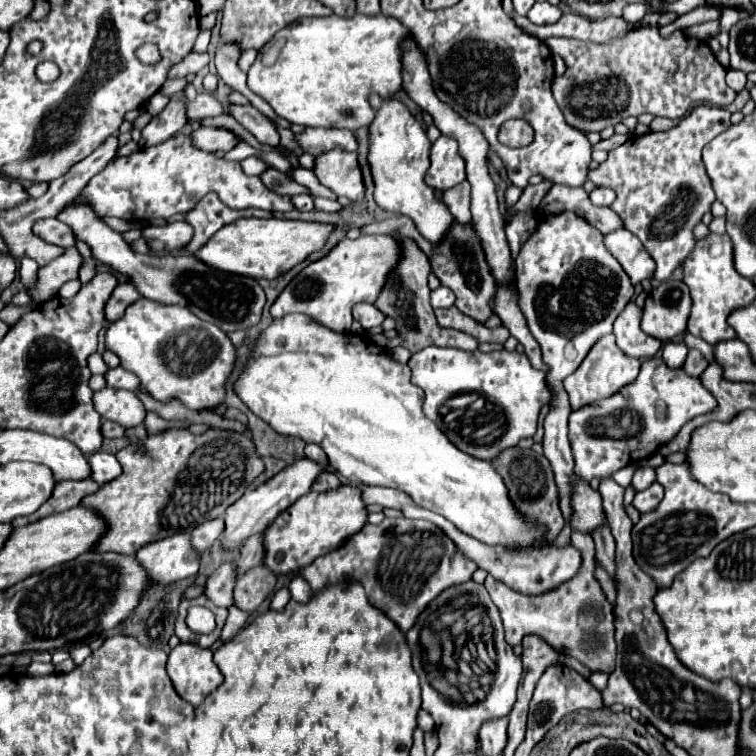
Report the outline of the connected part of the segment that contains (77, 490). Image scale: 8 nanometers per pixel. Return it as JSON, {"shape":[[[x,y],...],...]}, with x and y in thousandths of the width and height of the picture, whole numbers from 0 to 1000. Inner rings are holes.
{"shape":[[[122,631],[108,634],[108,636],[77,636],[74,644],[71,644],[71,652],[66,657],[66,663],[61,663],[61,668],[56,668],[56,673],[48,673],[48,679],[40,679],[40,684],[24,684],[24,689],[16,689],[16,694],[19,697],[37,694],[37,692],[45,692],[45,689],[66,681],[66,679],[95,673],[114,655],[122,655],[130,644],[132,642]]]}

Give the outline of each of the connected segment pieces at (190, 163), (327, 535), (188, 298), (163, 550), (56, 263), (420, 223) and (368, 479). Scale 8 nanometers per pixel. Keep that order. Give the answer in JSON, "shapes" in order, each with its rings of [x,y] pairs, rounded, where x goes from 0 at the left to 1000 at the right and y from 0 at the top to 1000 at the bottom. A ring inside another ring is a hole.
{"shapes":[[[[243,176],[225,181],[225,187],[217,187],[214,192],[204,192],[198,197],[190,194],[190,197],[185,197],[175,205],[167,205],[167,208],[153,205],[114,245],[114,253],[108,253],[108,255],[114,255],[114,261],[119,261],[119,266],[124,266],[124,276],[130,276],[130,282],[135,282],[135,287],[159,287],[167,292],[196,292],[204,287],[225,290],[228,284],[249,282],[278,253],[283,253],[291,261],[291,266],[296,266],[307,276],[325,276],[325,274],[341,274],[341,276],[352,276],[352,279],[386,279],[389,276],[384,269],[384,261],[370,261],[362,253],[352,250],[349,242],[344,239],[344,234],[323,231],[323,226],[317,224],[317,216],[288,210],[283,202],[272,202],[272,200],[259,197],[254,192],[254,184]]],[[[450,642],[429,652],[410,649],[399,655],[389,668],[384,668],[378,676],[373,676],[362,687],[362,692],[349,702],[349,724],[352,724],[349,747],[354,747],[354,753],[362,761],[378,761],[392,753],[399,753],[426,731],[447,726],[484,692],[487,692],[487,676],[479,663],[476,644]]],[[[103,258],[95,263],[79,282],[77,290],[98,306],[98,313],[103,319],[111,319],[124,343],[132,348],[143,351],[148,358],[167,364],[183,388],[193,396],[214,398],[222,403],[238,403],[249,406],[262,422],[283,427],[291,433],[296,440],[307,438],[323,438],[344,425],[347,406],[349,406],[349,385],[341,377],[339,369],[323,366],[323,364],[310,364],[299,361],[291,356],[280,356],[272,348],[267,348],[259,337],[183,337],[169,319],[151,303],[146,303],[132,284],[124,282],[124,276],[116,271],[116,266]]],[[[251,705],[193,718],[180,737],[193,750],[198,769],[220,774],[259,761],[265,750],[265,731],[251,718]]],[[[87,329],[87,335],[77,343],[71,343],[69,348],[63,348],[61,353],[50,356],[50,366],[48,374],[42,377],[42,382],[37,382],[37,390],[42,393],[42,401],[58,401],[66,393],[74,393],[79,380],[93,372],[93,369],[103,369],[103,356],[106,356],[108,340],[103,335],[103,329]]],[[[500,123],[487,128],[492,144],[497,147],[497,157],[489,163],[489,197],[487,197],[487,218],[495,239],[495,266],[516,282],[529,282],[542,287],[553,306],[574,319],[582,319],[595,303],[601,287],[590,269],[577,261],[577,255],[561,242],[563,224],[569,218],[569,187],[563,181],[563,168],[548,157],[542,144],[526,131],[508,131]]],[[[397,414],[362,422],[360,430],[352,433],[339,448],[323,491],[310,504],[310,520],[365,573],[423,589],[447,628],[455,634],[487,644],[503,642],[534,649],[548,660],[548,665],[590,684],[611,705],[627,713],[646,721],[704,724],[722,708],[722,700],[690,684],[680,668],[675,671],[669,642],[653,623],[651,612],[632,610],[630,604],[611,599],[558,546],[561,517],[542,504],[540,483],[532,485],[532,480],[526,480],[513,464],[500,462],[479,443],[437,438]]]]}

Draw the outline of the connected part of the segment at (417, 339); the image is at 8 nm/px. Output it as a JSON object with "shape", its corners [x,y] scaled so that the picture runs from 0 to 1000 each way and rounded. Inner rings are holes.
{"shape":[[[526,313],[532,319],[532,329],[537,329],[537,340],[532,343],[532,351],[516,364],[516,372],[511,372],[511,382],[505,382],[497,403],[524,425],[526,435],[526,454],[532,454],[545,467],[566,459],[606,459],[606,462],[622,462],[627,464],[632,459],[632,451],[611,438],[603,435],[587,435],[577,427],[574,411],[569,406],[569,382],[566,382],[566,364],[569,364],[569,345],[566,340],[548,324],[548,319],[537,319],[534,313]]]}

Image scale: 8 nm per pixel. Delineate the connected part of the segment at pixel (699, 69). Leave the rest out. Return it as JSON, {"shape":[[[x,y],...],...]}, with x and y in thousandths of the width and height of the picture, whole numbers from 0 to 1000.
{"shape":[[[868,36],[839,38],[833,46],[828,46],[828,52],[807,54],[807,60],[728,49],[722,52],[722,60],[733,73],[741,73],[749,81],[751,91],[743,102],[733,104],[730,123],[749,155],[749,163],[759,165],[767,173],[796,173],[807,165],[817,165],[825,155],[833,152],[844,155],[847,149],[862,149],[865,155],[902,157],[921,139],[963,142],[974,128],[974,120],[960,112],[958,107],[960,91],[950,83],[942,65],[931,54],[915,52],[897,41],[892,41],[884,52],[876,52]]]}

